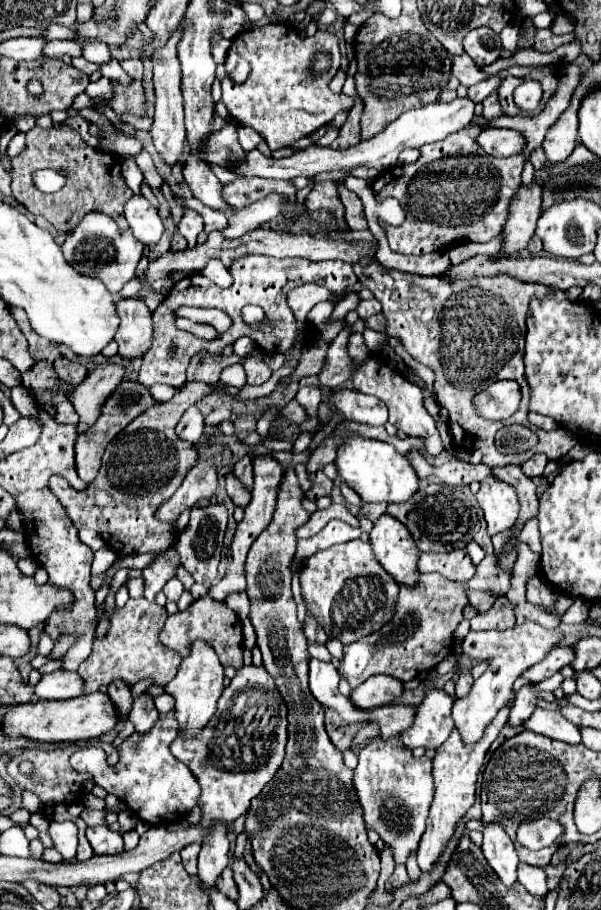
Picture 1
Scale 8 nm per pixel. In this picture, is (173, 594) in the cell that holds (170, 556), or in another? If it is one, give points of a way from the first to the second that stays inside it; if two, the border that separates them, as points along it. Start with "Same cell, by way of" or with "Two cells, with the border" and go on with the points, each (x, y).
Two cells, with the border (163, 591), (163, 587), (172, 578), (177, 577)

